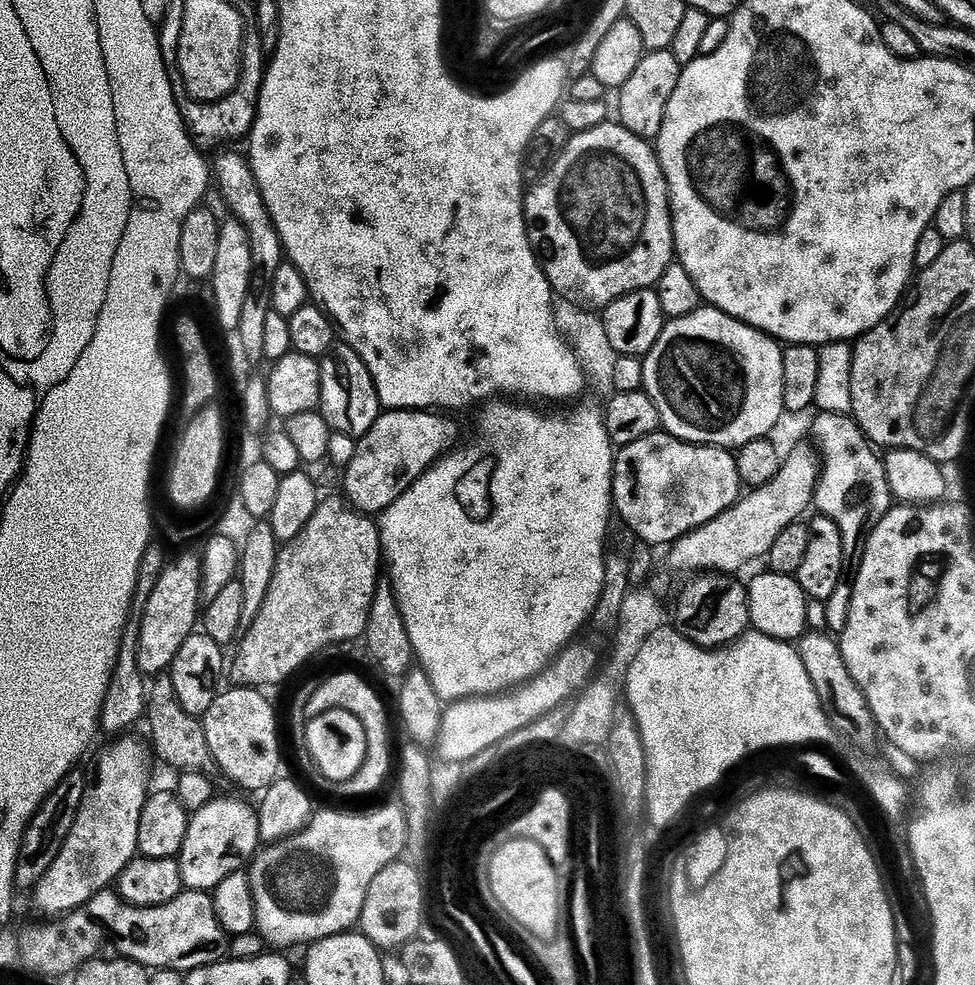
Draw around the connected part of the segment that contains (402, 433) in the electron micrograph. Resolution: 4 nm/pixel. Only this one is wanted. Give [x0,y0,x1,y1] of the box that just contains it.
[343,410,452,514]

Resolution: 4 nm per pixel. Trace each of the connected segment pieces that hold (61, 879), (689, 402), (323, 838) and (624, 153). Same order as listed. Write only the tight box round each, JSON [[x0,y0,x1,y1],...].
[[34,734,154,914],[643,306,784,450],[250,807,407,950],[524,122,676,310]]

